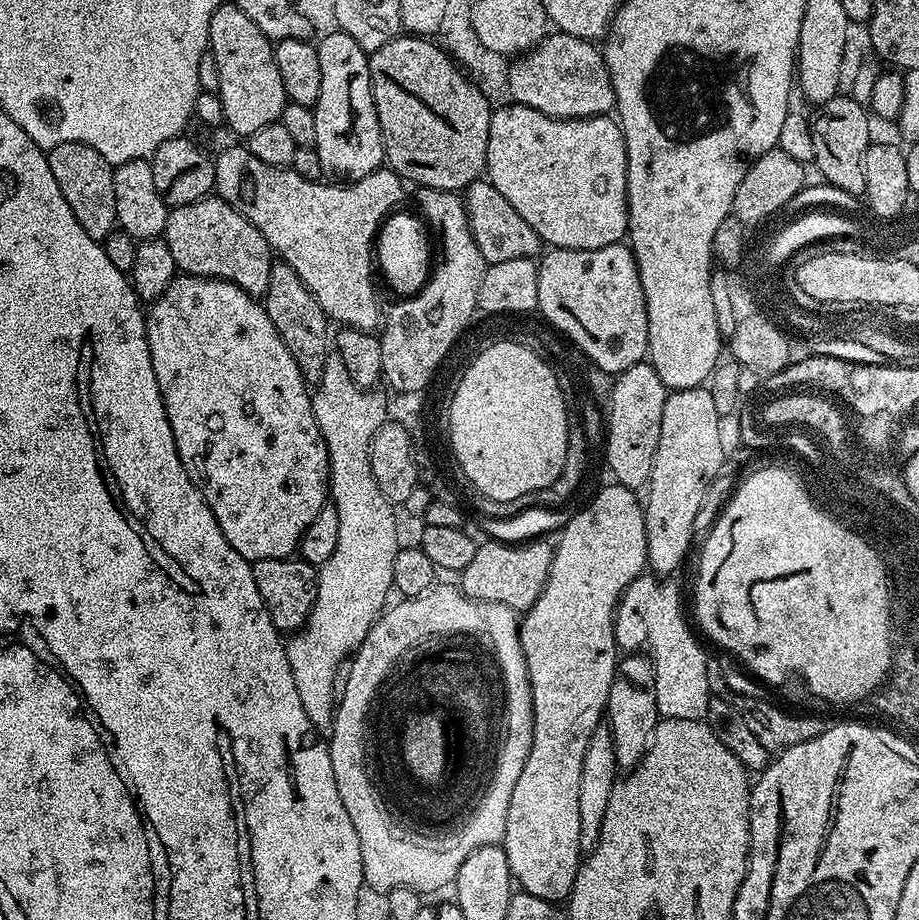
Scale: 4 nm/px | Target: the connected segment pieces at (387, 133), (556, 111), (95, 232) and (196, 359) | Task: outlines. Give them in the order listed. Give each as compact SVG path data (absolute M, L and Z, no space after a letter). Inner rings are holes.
M401 34L386 42L386 46L371 52L368 65L384 158L391 171L405 181L413 180L420 188L455 193L465 190L485 175L493 105L488 105L485 89L475 79L469 78L465 69L439 43L423 36Z
M552 30L528 51L508 64L507 95L522 106L530 106L559 120L581 120L587 116L607 116L616 107L603 51L593 41L574 38Z
M66 142L49 148L46 155L50 162L50 174L54 174L54 182L58 182L62 198L66 198L70 210L74 210L74 218L78 218L82 230L86 230L92 240L103 242L117 227L113 165L108 164L98 150L78 142Z
M177 274L159 299L147 305L144 325L150 346L150 358L154 362L154 378L158 378L158 390L166 406L178 458L192 485L204 495L204 500L210 506L222 534L226 534L226 542L230 542L230 546L234 546L234 550L238 550L238 554L242 554L242 558L246 558L249 562L266 558L283 560L291 557L300 547L306 526L314 522L318 510L325 508L329 499L328 451L326 442L318 430L318 422L314 418L310 386L304 380L298 362L294 362L294 354L286 350L286 342L282 342L278 330L274 330L274 322L270 322L270 318L264 313L263 303L246 290L231 284L229 280Z

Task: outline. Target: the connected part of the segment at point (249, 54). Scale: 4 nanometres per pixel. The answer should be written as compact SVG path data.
M224 2L210 18L208 46L211 56L218 62L218 95L224 111L224 124L232 127L240 138L246 138L261 126L277 123L286 97L282 74L278 74L273 41L262 34L262 30L242 14L242 10Z

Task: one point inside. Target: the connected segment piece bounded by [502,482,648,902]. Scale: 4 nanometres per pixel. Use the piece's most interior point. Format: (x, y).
(568, 637)

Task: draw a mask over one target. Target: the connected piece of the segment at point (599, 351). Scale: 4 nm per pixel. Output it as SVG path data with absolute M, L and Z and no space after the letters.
M627 243L545 251L538 260L536 308L560 336L571 341L604 372L625 372L648 355L646 298L636 259Z

